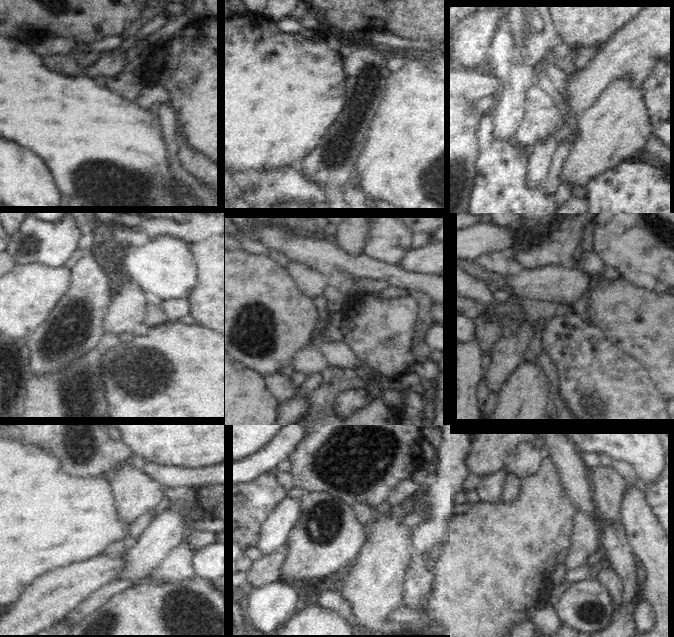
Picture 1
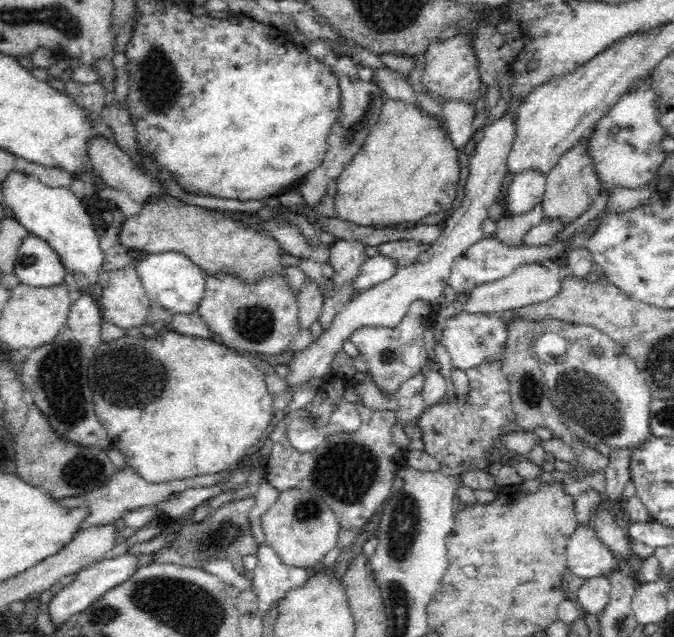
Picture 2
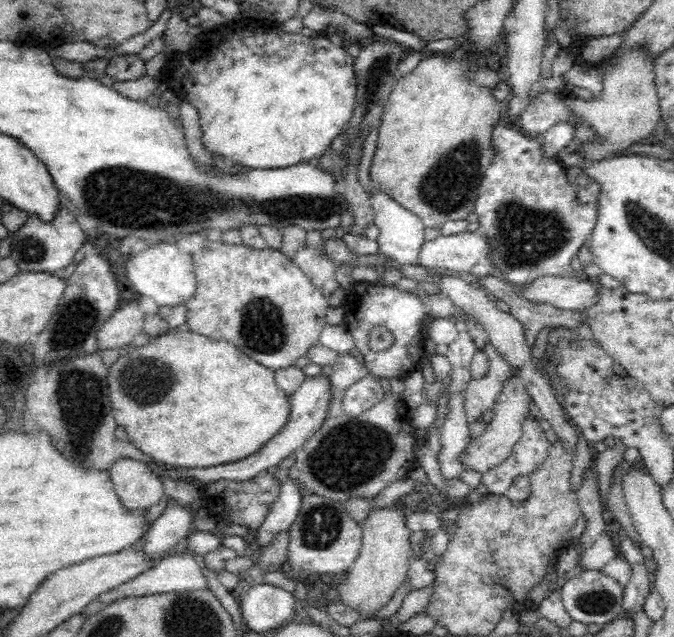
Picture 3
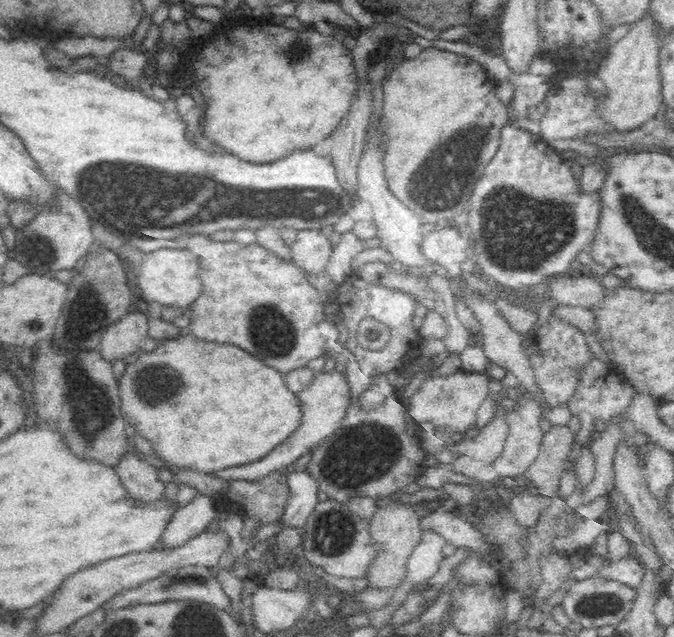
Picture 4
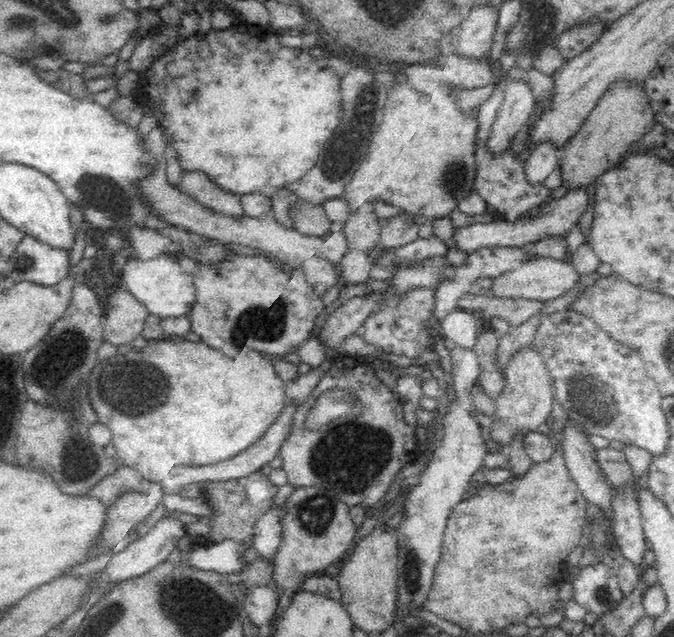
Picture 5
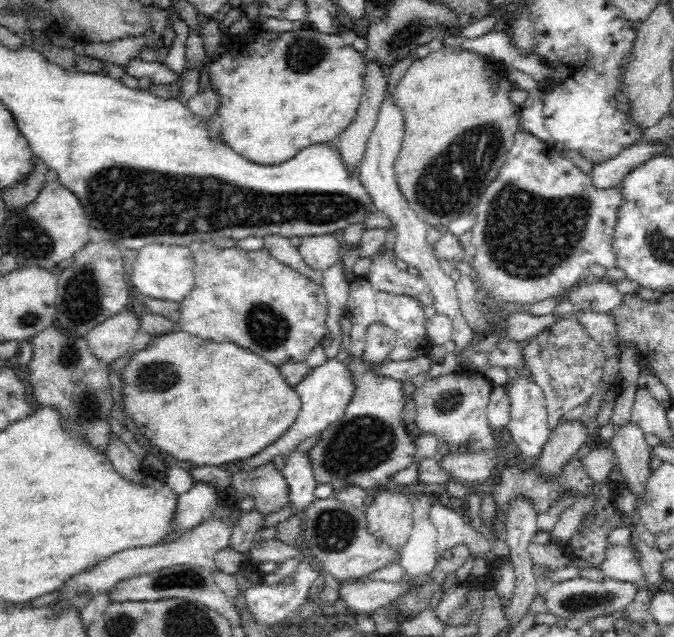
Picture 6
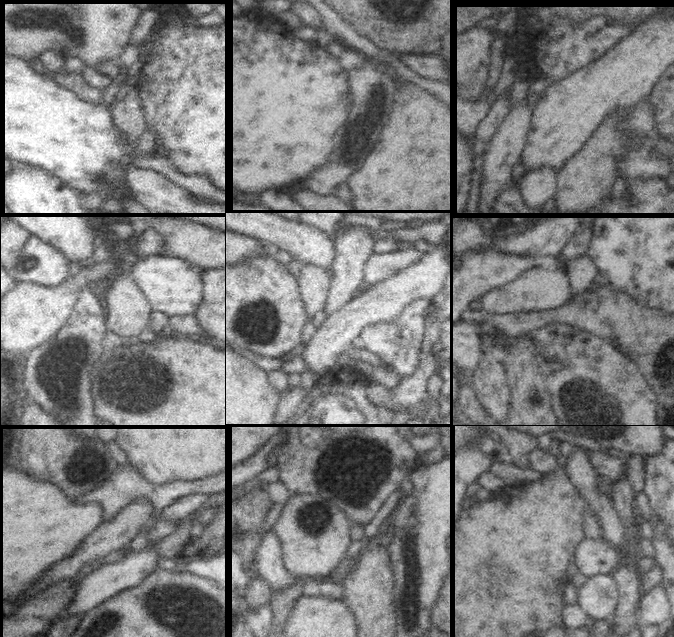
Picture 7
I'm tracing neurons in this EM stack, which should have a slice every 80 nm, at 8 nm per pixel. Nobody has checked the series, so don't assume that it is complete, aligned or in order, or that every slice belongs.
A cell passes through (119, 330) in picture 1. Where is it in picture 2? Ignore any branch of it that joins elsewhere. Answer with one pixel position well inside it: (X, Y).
(125, 302)

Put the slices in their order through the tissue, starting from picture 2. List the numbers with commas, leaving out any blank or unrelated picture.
2, 7, 5, 1, 3, 4, 6

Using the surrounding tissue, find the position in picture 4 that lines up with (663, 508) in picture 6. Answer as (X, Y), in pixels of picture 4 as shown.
(656, 504)

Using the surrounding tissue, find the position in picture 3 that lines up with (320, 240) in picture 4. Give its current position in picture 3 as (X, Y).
(327, 244)

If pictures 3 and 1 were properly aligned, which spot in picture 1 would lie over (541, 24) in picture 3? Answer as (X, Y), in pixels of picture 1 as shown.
(537, 31)

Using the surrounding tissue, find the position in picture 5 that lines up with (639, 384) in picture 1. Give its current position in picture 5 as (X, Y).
(637, 382)

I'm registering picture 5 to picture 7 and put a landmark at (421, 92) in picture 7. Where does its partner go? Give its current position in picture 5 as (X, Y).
(408, 102)

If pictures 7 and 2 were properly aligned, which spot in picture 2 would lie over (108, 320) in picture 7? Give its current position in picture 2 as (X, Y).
(107, 316)

